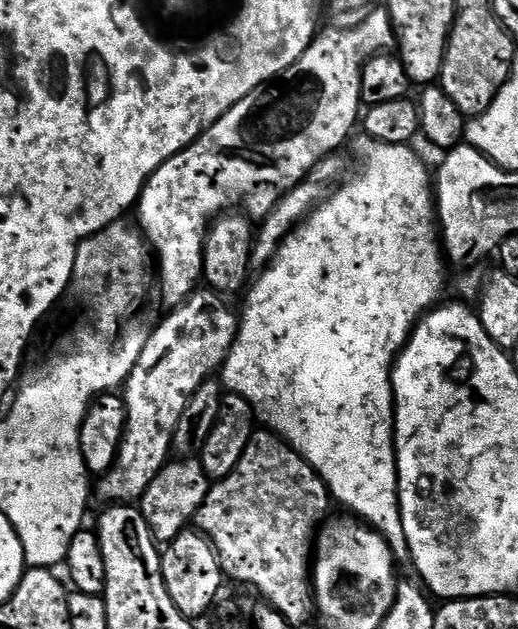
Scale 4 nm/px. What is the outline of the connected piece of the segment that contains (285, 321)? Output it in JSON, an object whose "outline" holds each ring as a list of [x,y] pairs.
{"outline":[[[369,137],[355,145],[354,151],[362,164],[358,172],[325,201],[310,212],[292,232],[279,244],[272,260],[261,272],[262,275],[249,288],[246,312],[241,312],[238,336],[225,363],[220,368],[220,382],[227,392],[244,397],[254,410],[257,422],[263,428],[274,432],[302,458],[306,464],[326,482],[331,500],[347,507],[351,516],[357,517],[367,527],[374,528],[384,537],[392,549],[397,566],[405,569],[412,564],[412,553],[408,549],[408,537],[404,537],[404,521],[398,500],[398,470],[396,469],[396,449],[394,448],[394,390],[390,384],[390,373],[394,361],[402,352],[414,327],[427,311],[439,306],[446,287],[447,260],[440,242],[440,224],[436,214],[436,191],[432,186],[432,175],[426,172],[422,159],[413,151],[413,146],[405,143],[381,143]]]}

